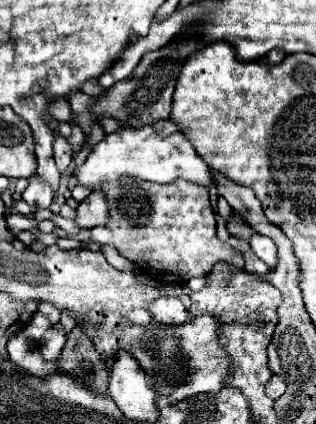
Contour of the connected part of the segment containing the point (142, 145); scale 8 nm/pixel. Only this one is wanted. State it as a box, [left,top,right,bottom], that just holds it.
[72,125,216,189]

